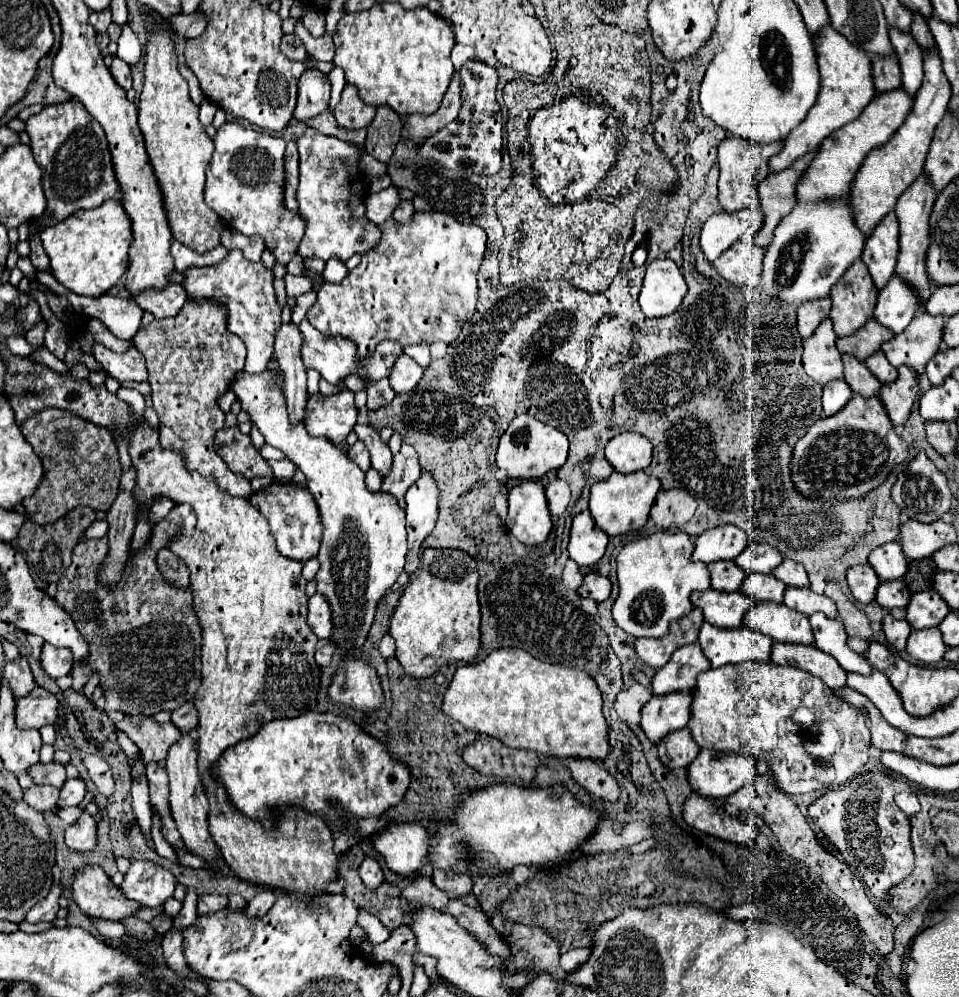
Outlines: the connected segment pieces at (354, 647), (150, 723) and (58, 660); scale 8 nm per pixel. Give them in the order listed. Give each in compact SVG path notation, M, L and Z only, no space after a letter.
M241 371L235 377L233 391L235 391L237 399L243 403L241 405L243 411L247 411L251 415L251 423L255 423L259 427L265 441L271 443L273 447L281 449L307 477L307 489L313 493L313 497L319 505L319 511L321 511L321 521L325 525L321 549L317 555L317 559L321 563L321 569L315 575L317 593L321 593L331 607L331 619L335 623L335 631L331 633L329 639L337 645L339 655L347 655L349 651L359 651L363 647L367 633L373 625L377 603L391 589L391 585L397 581L397 577L403 571L405 553L407 553L405 511L397 507L397 501L389 493L385 495L381 491L379 493L367 491L365 473L359 471L359 467L355 467L355 463L351 463L351 459L341 449L337 449L331 441L327 443L327 439L311 437L303 423L297 423L295 427L289 425L281 385L283 385L281 375L273 377L267 371L263 371L261 375L247 375L245 371Z
M125 717L117 729L139 747L145 765L163 761L169 747L181 739L181 731L171 721L157 723L151 717Z
M45 643L41 651L41 667L51 679L67 675L71 671L71 651L67 647L53 647Z

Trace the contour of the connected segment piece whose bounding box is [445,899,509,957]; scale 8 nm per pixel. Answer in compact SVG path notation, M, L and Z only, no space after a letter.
M459 899L449 901L449 905L445 907L447 913L451 913L469 933L473 933L481 943L487 943L487 949L495 955L501 957L509 957L509 949L507 943L501 939L501 935L493 929L493 925L489 925L487 915L479 909L473 909L469 905L465 905Z

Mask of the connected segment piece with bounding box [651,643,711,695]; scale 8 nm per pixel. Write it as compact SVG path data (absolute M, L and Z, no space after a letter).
M699 643L679 647L667 665L657 669L651 685L653 695L665 695L673 691L691 691L695 687L697 673L709 669L711 663L705 657Z

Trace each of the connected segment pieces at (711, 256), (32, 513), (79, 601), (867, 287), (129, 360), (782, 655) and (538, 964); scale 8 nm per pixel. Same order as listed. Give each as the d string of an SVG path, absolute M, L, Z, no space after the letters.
M743 209L743 211L721 211L711 215L701 231L701 249L709 261L715 261L723 251L727 251L741 235L755 225L755 231L763 225L761 209Z
M45 409L35 415L35 419L25 421L21 425L21 433L43 463L43 481L31 497L23 499L25 513L33 523L53 523L79 505L87 505L103 513L111 507L119 493L123 469L115 439L107 429L95 427L93 423L59 409Z
M175 505L171 513L153 527L149 543L129 559L123 579L119 585L109 591L99 583L97 571L101 567L103 557L107 555L107 537L103 539L83 539L73 551L73 563L63 573L57 583L55 601L69 611L79 633L83 633L89 645L89 661L87 665L79 665L73 669L73 689L83 691L89 677L97 671L101 675L101 687L105 691L105 711L123 711L125 715L155 715L159 711L173 711L183 703L191 701L201 683L201 627L193 609L191 589L179 589L169 581L163 581L163 575L157 569L155 555L161 547L167 545L171 537L177 533L193 533L195 531L195 511L191 505Z
M859 261L851 265L851 269L845 271L845 275L835 283L831 289L831 321L835 327L835 333L839 337L851 335L857 331L875 309L875 299L879 295L879 289L875 287L867 267Z
M95 343L93 357L111 377L119 379L121 383L123 381L147 381L145 359L135 347L131 347L131 351L125 351L125 353L115 353Z
M773 643L771 661L777 665L791 665L809 671L815 677L821 677L823 683L831 689L843 687L847 673L831 659L831 655L823 655L813 645L795 645L795 643Z
M513 925L513 933L507 943L511 947L513 959L517 961L517 967L529 967L535 973L547 971L553 973L559 981L563 979L565 971L559 967L559 947L539 927Z

